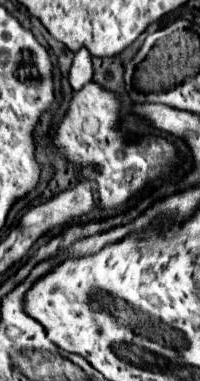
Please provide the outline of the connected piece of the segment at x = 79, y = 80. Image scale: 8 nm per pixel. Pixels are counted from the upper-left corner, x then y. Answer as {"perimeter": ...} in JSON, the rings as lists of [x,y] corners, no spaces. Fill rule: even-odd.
{"perimeter":[[[81,48],[75,54],[71,72],[69,72],[69,84],[73,86],[73,90],[81,90],[87,82],[93,80],[93,62],[91,62],[91,54],[87,48]]]}

